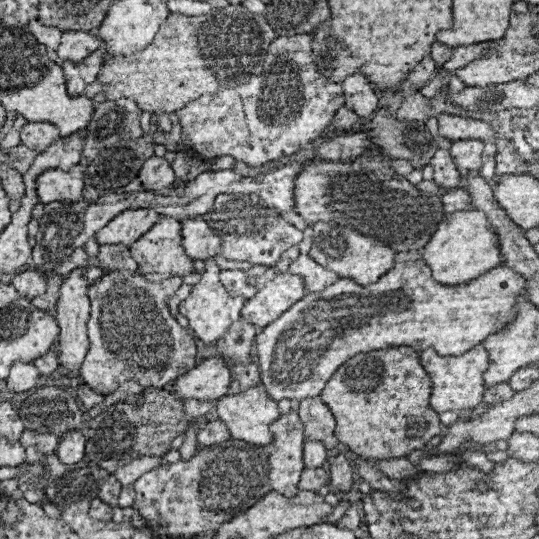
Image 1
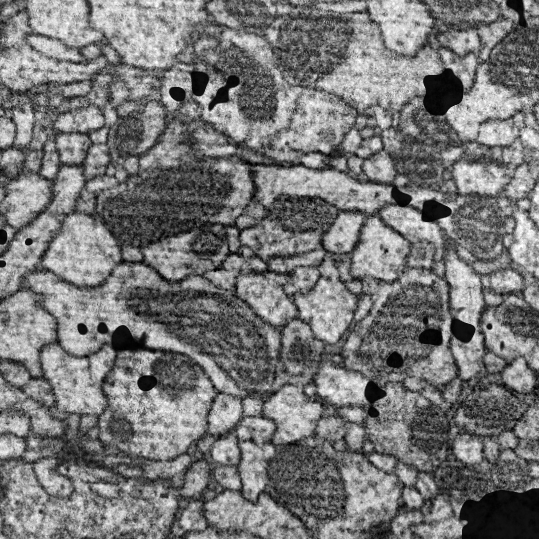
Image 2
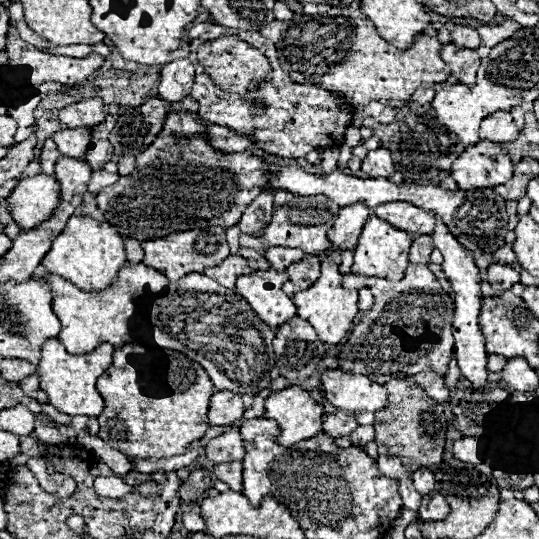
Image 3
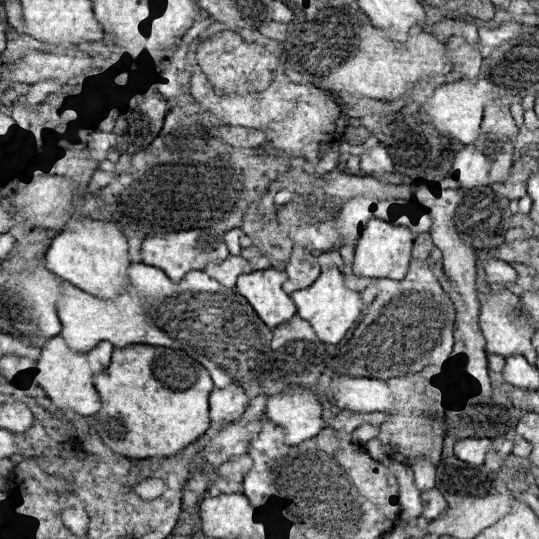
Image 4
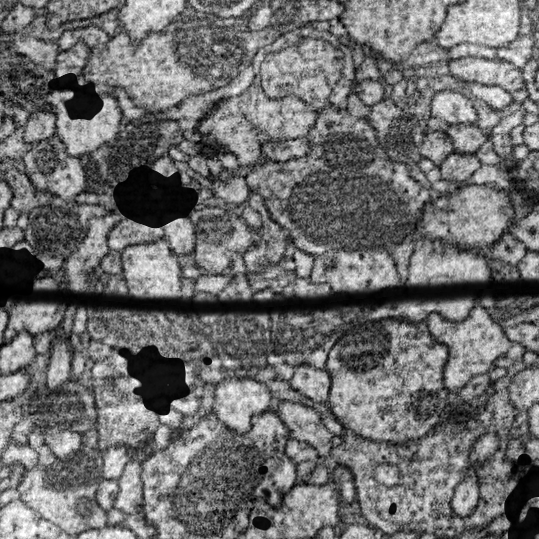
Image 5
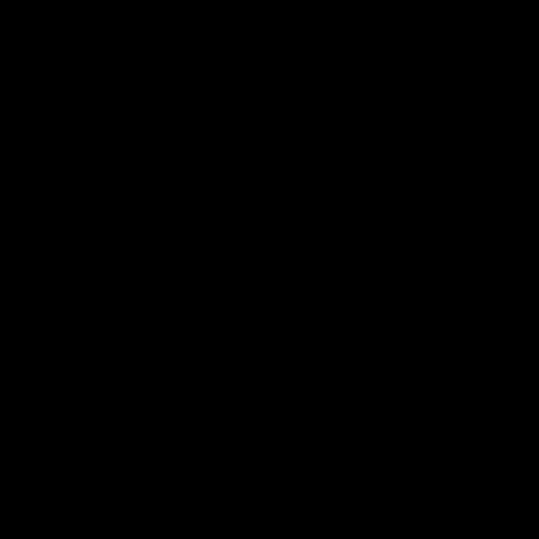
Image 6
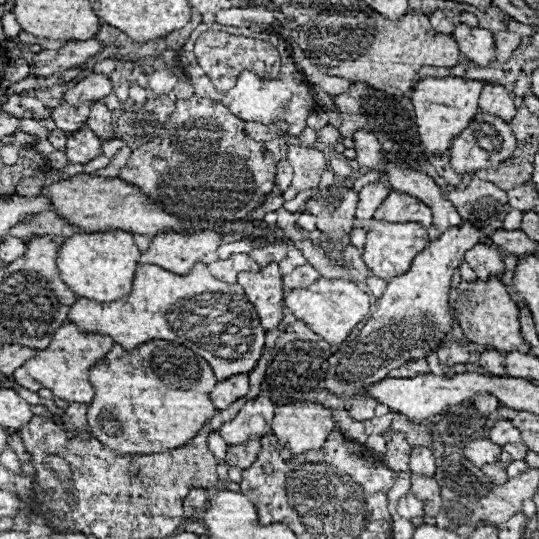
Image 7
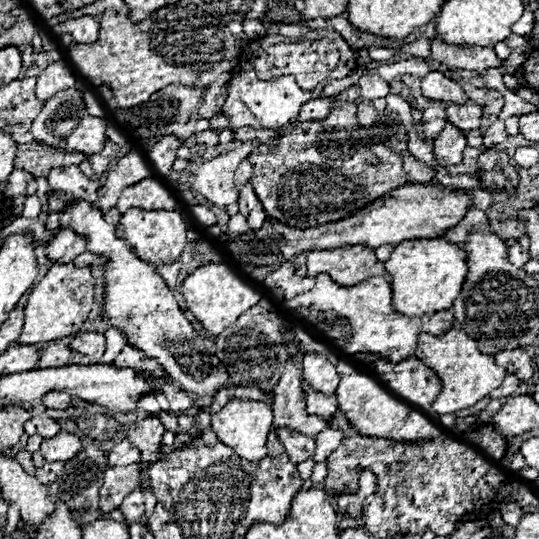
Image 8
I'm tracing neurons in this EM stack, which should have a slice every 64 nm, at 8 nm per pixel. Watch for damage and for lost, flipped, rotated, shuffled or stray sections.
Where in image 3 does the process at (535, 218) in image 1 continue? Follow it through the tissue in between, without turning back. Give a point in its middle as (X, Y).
(35, 199)

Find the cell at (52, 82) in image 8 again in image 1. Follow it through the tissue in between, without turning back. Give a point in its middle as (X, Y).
(38, 137)

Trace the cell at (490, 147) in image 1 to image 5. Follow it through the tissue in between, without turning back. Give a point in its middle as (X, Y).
(485, 153)

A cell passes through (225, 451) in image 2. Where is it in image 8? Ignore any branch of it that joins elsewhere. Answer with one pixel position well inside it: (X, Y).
(289, 403)

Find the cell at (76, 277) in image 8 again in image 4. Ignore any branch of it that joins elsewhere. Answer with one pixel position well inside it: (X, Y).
(508, 330)

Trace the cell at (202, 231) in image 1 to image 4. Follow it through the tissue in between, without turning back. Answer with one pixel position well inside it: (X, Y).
(357, 211)

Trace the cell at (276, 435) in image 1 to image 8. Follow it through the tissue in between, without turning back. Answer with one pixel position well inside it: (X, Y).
(206, 499)

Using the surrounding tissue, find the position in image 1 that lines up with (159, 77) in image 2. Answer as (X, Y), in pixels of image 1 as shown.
(379, 77)

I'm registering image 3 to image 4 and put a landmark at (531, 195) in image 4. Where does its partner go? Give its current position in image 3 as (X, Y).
(531, 195)

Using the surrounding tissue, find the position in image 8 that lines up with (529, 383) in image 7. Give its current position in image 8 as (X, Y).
(14, 378)

